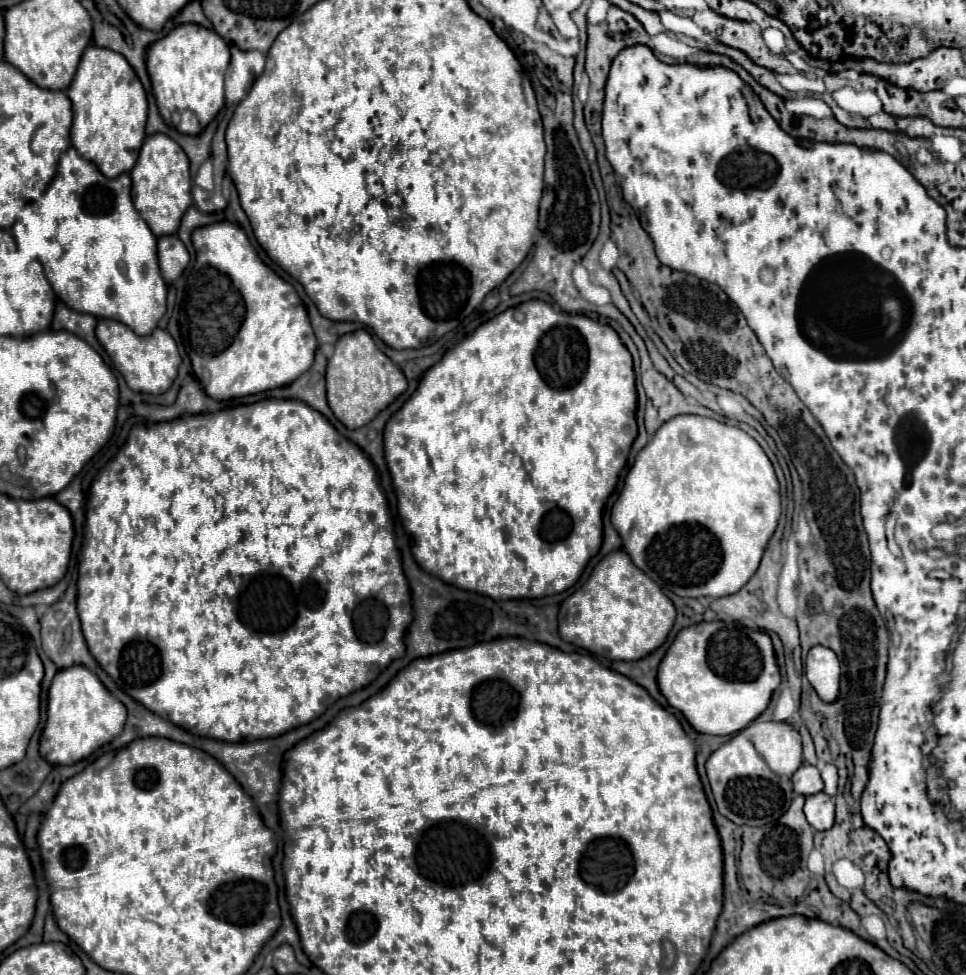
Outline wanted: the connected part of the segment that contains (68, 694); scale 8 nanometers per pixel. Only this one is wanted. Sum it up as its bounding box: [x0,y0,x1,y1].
[40,666,126,766]

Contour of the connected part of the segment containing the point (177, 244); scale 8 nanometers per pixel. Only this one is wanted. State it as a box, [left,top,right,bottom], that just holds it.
[158,234,190,282]

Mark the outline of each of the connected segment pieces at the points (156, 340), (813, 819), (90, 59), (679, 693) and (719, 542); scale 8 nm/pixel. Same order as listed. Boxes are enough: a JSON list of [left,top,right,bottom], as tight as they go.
[[96,320,180,394],[804,792,834,830],[66,46,148,178],[658,620,780,736],[610,414,780,598]]

